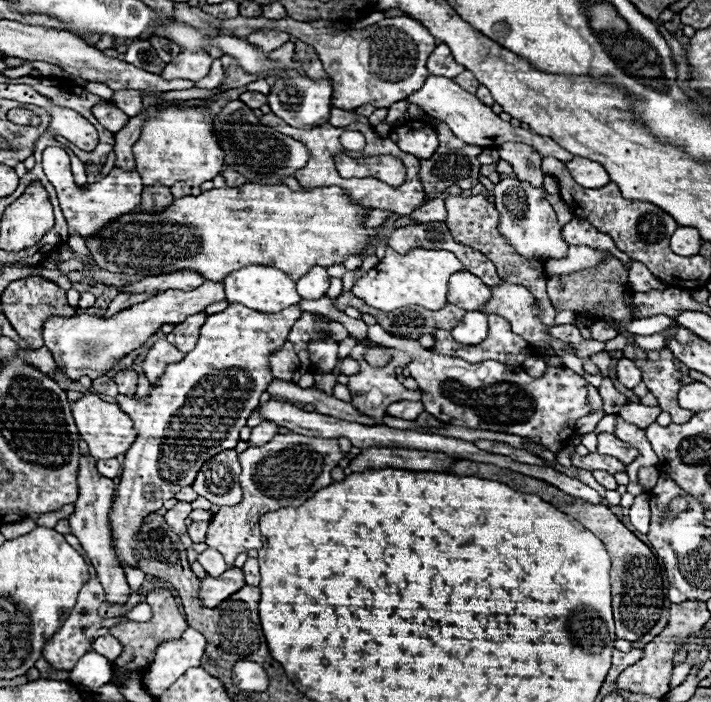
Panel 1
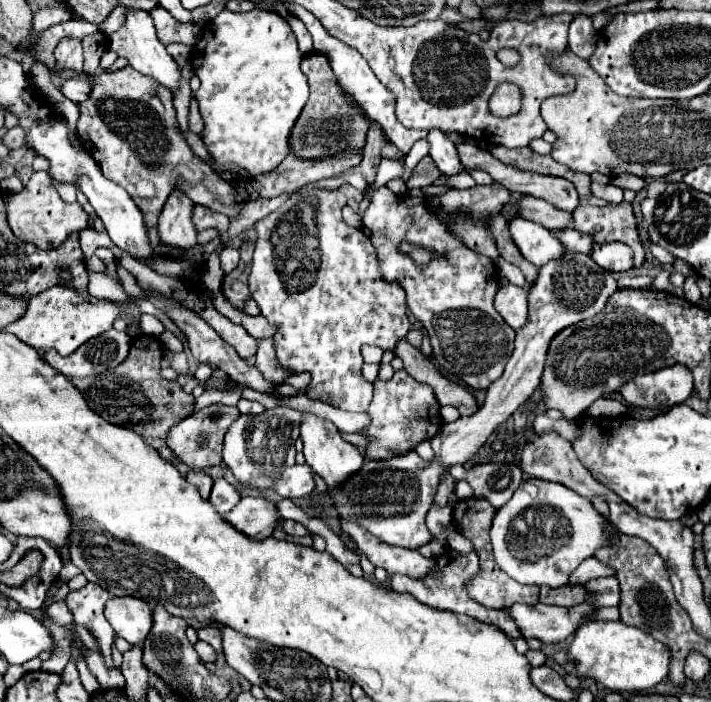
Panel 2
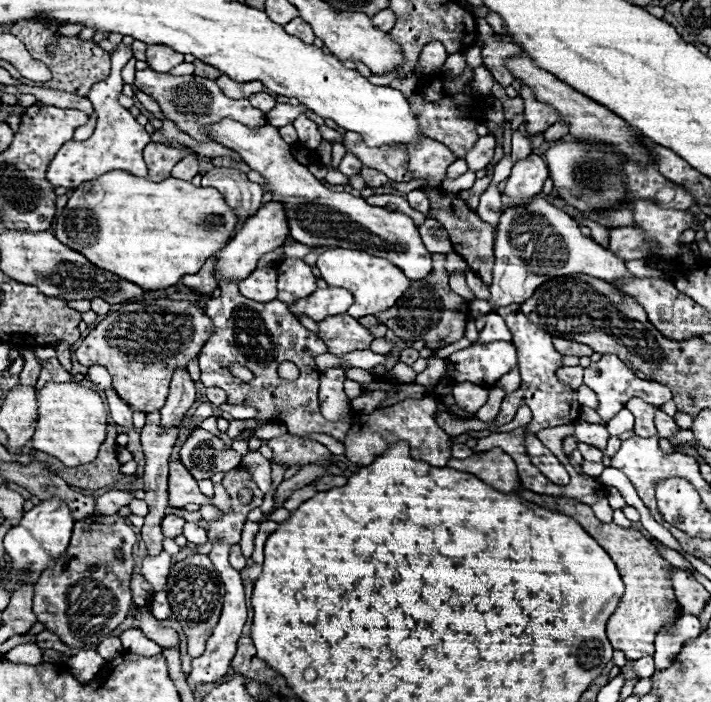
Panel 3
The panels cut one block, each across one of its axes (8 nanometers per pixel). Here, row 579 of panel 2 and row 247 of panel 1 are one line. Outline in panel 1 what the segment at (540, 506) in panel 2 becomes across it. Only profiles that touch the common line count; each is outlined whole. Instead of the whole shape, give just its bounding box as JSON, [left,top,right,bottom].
[494,178,568,260]

